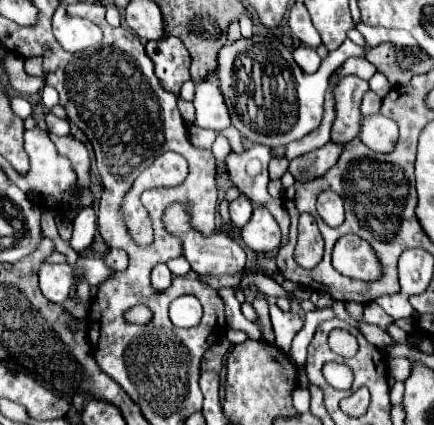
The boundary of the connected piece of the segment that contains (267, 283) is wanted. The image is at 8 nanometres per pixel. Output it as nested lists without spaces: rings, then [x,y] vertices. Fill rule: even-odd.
[[[248,274],[241,280],[241,284],[239,284],[239,287],[241,290],[243,290],[245,287],[256,283],[257,288],[261,293],[268,297],[290,297],[290,293],[283,289],[283,287],[277,282],[275,282],[273,279],[261,275],[261,274]]]

